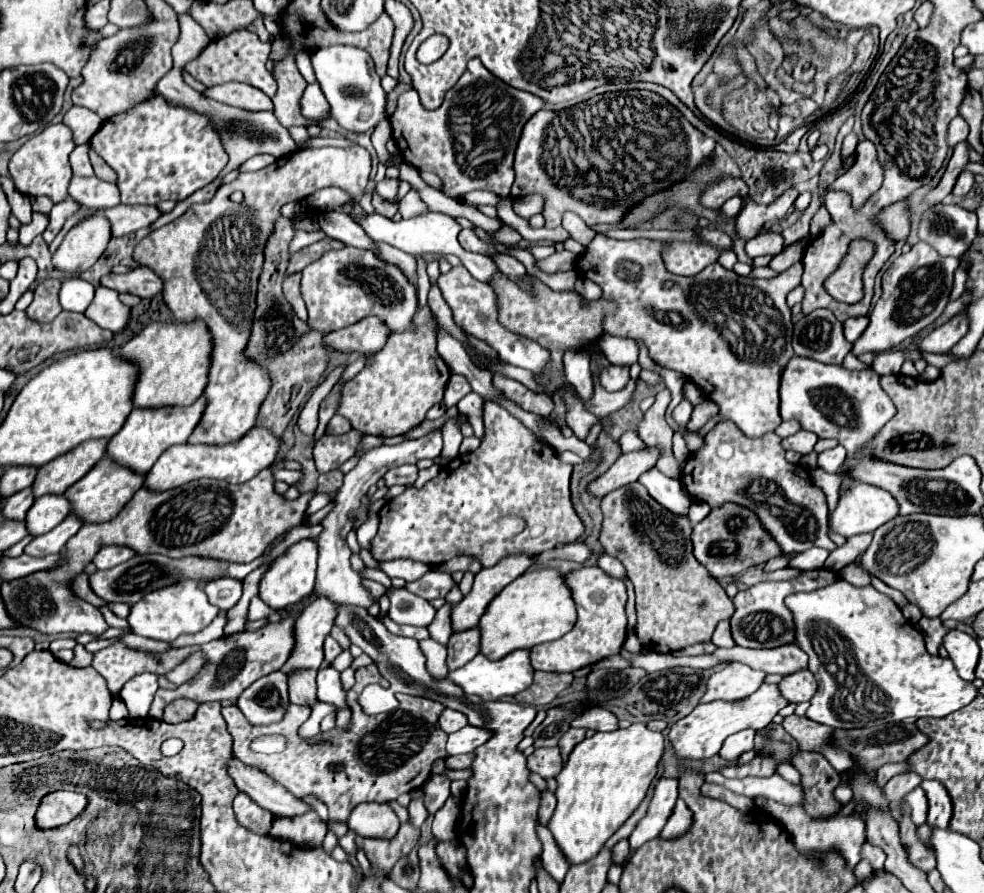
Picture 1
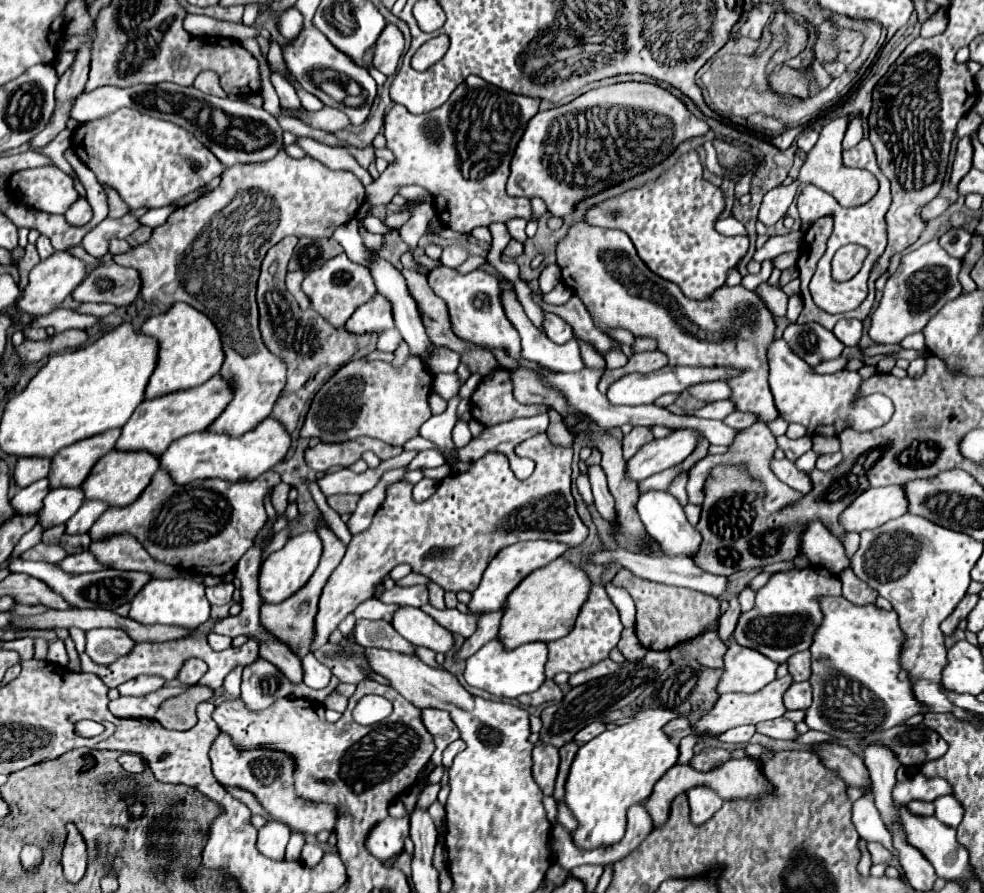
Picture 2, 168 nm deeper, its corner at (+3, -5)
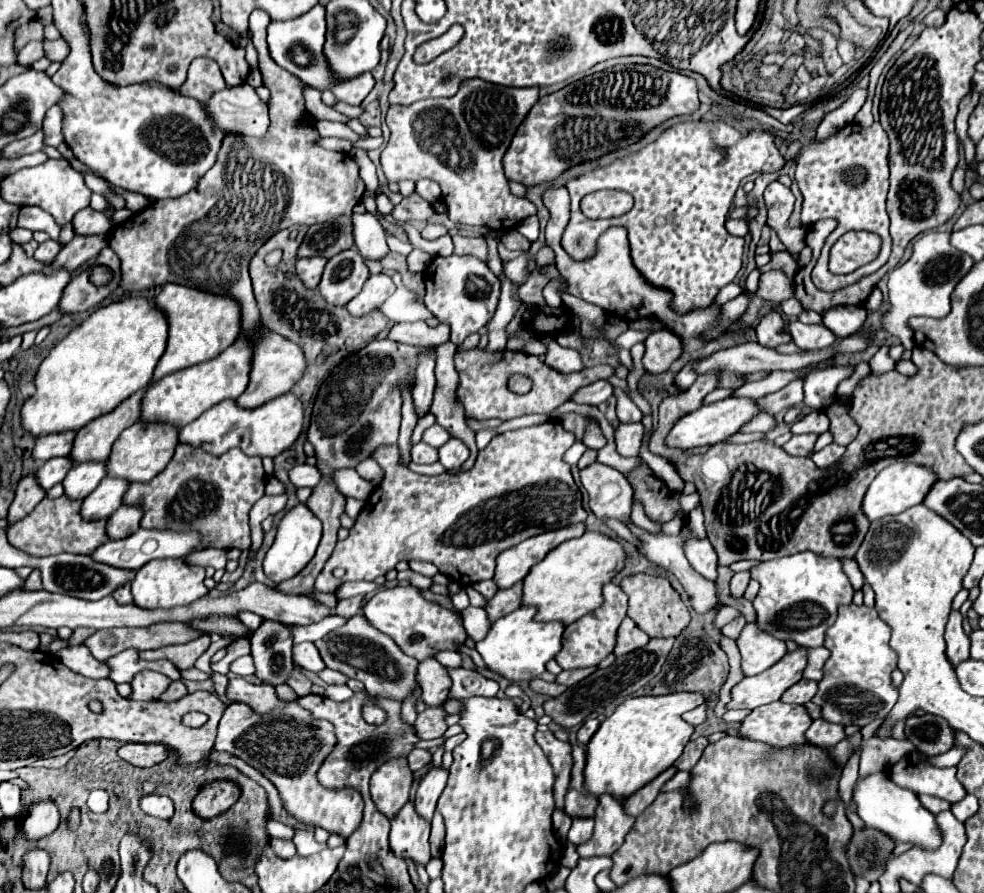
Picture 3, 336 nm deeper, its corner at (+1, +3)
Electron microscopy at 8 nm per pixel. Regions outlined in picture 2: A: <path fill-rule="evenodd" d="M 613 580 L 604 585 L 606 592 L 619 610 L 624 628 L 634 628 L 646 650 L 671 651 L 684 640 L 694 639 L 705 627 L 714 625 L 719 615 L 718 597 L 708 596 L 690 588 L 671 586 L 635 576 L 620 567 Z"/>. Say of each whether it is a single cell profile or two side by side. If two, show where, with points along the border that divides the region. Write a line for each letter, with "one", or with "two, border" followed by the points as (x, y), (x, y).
A: two, border (611, 582), (622, 587), (632, 599), (635, 609), (634, 627)

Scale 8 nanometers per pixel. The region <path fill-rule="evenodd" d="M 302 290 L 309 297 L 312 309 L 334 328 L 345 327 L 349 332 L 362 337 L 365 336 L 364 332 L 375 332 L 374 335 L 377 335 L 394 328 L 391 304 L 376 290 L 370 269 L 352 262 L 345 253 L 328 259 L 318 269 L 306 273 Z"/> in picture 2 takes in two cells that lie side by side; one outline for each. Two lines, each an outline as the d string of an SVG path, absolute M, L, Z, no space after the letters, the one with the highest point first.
M345 253L328 259L318 269L306 273L302 290L309 297L312 309L318 312L324 320L328 320L334 328L344 327L353 312L356 312L361 304L373 298L378 291L370 269L352 262Z
M377 291L373 298L361 304L356 312L353 312L344 327L349 332L360 334L362 337L365 336L364 332L375 332L374 335L377 335L384 330L394 328L394 318L389 300Z

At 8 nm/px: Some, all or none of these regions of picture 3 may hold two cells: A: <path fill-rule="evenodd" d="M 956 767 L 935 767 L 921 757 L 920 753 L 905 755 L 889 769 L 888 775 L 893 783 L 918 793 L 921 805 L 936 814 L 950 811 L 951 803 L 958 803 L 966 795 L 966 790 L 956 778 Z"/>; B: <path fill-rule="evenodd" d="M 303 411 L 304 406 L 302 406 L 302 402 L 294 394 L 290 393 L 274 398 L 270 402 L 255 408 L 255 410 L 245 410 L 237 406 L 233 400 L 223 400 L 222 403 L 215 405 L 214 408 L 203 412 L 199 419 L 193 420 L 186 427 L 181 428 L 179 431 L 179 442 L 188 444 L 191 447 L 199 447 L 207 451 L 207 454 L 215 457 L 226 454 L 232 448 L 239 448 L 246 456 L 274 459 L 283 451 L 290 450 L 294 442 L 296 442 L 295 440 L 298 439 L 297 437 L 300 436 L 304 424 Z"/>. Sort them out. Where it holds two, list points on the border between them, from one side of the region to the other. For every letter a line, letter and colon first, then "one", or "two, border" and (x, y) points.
A: two, border (918, 795), (934, 795), (950, 803)
B: one

